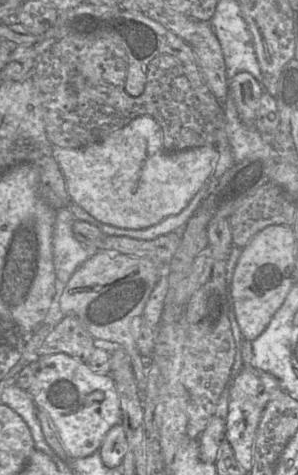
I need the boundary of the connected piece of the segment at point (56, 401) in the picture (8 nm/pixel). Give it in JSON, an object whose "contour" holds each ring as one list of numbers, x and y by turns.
{"contour":[[65,353,40,356,38,364,38,373,27,392,52,418,67,455,85,458,98,451,108,431,122,419,112,376,95,373,87,363]]}

